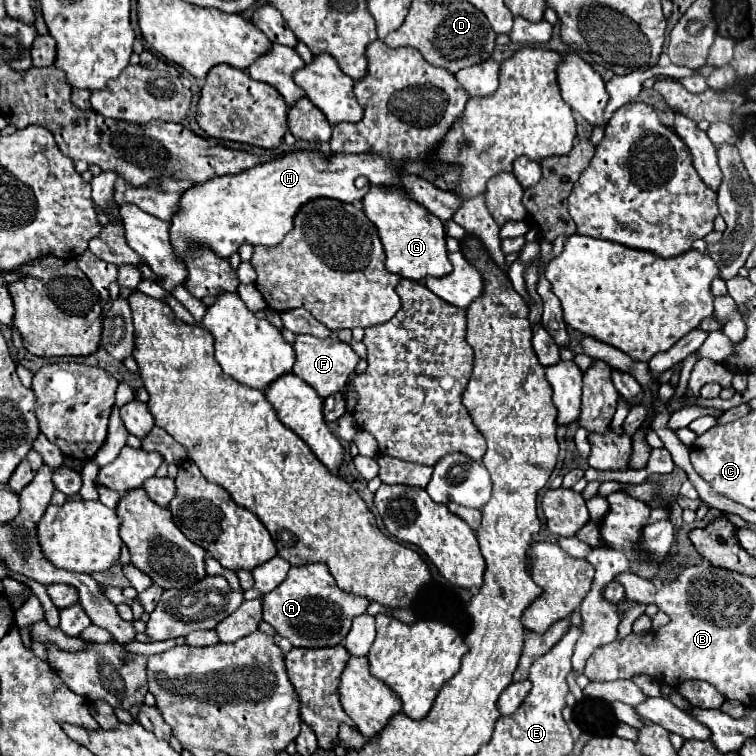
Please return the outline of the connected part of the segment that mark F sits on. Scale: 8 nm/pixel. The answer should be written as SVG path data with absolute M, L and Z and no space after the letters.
M298 334L294 340L294 350L296 350L296 364L294 364L294 374L302 378L306 384L310 384L320 398L328 398L334 392L340 392L350 378L354 376L354 368L358 364L358 354L350 348L350 344L340 342L336 338L326 338L318 340L308 334Z

